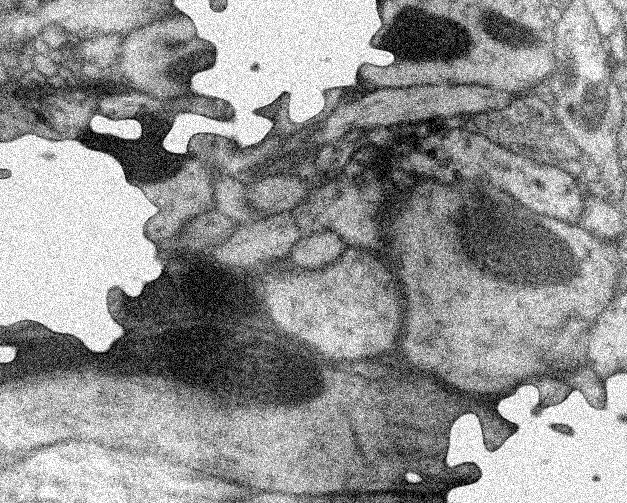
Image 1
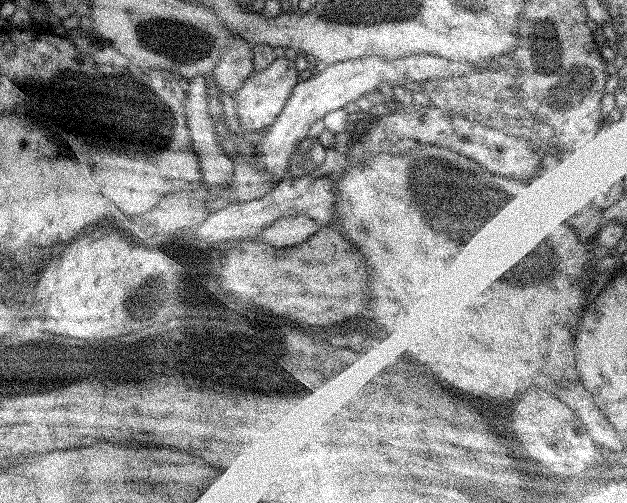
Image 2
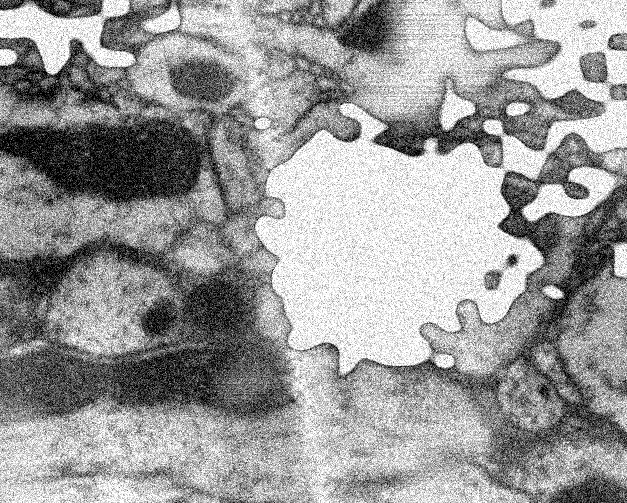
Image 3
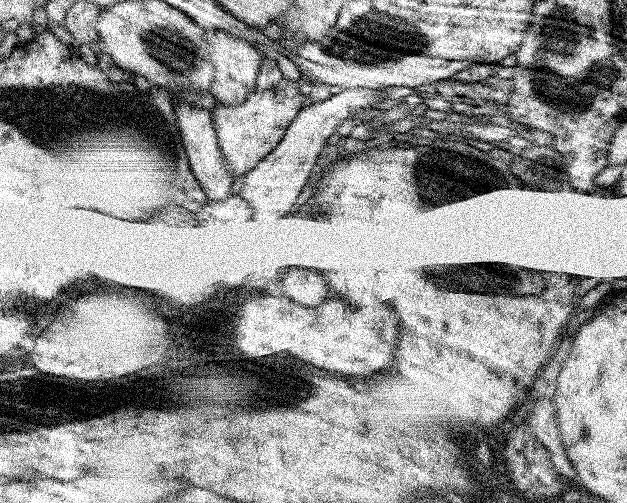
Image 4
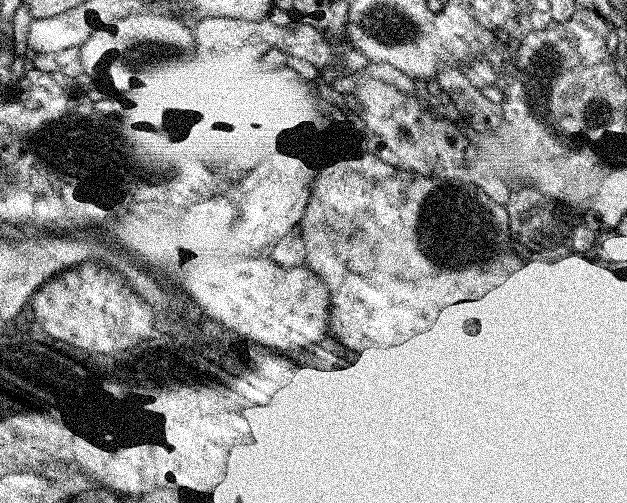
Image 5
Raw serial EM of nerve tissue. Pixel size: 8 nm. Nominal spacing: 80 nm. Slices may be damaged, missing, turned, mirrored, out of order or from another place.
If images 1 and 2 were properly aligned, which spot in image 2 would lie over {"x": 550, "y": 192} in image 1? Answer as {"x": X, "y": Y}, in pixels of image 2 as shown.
{"x": 514, "y": 157}

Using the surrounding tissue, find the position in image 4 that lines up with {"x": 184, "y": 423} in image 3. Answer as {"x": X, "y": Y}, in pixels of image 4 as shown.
{"x": 205, "y": 422}

